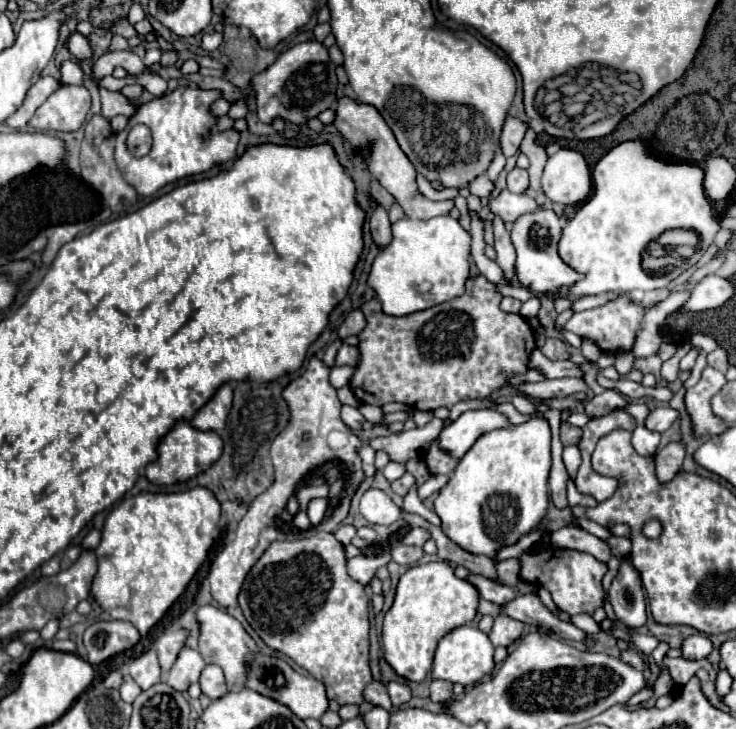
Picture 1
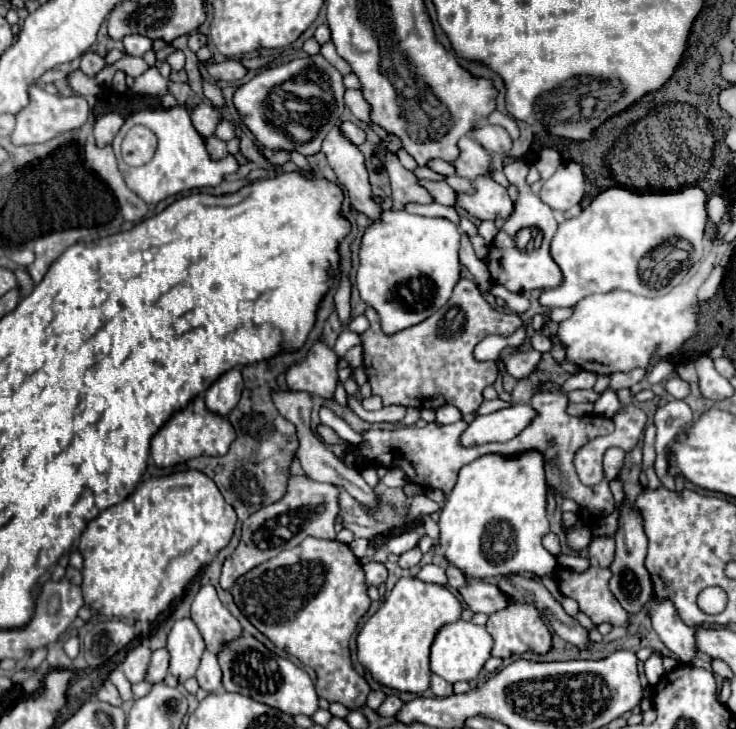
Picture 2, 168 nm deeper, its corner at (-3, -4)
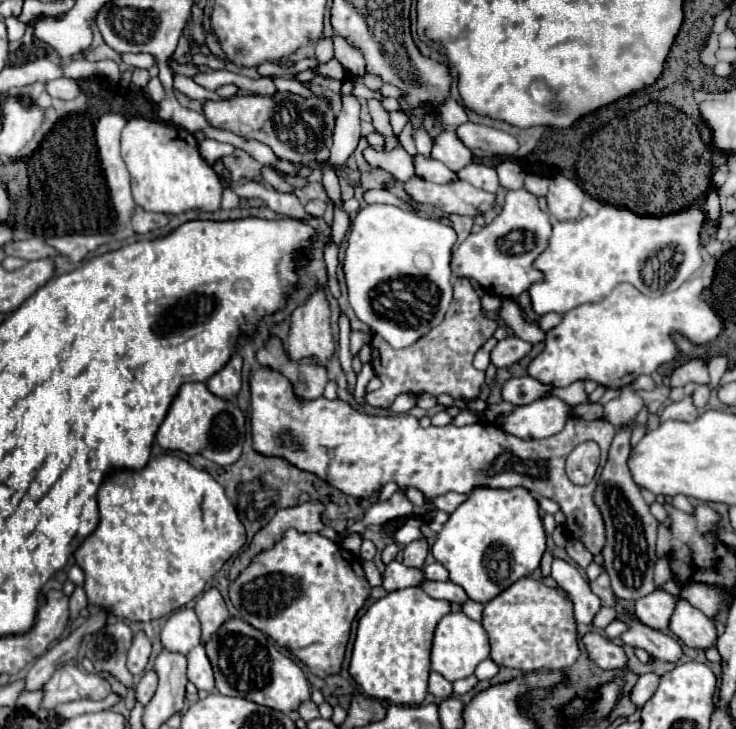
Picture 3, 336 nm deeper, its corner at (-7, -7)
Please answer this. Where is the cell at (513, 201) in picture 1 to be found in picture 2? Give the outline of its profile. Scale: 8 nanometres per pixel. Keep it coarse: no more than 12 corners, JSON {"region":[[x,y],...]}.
{"region":[[475,179],[475,195],[459,207],[477,219],[507,219],[515,211],[507,189]]}

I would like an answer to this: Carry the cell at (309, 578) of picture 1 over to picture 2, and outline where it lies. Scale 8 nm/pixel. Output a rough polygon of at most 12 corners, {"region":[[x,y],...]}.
{"region":[[307,537],[233,585],[241,613],[347,709],[369,611],[349,545]]}

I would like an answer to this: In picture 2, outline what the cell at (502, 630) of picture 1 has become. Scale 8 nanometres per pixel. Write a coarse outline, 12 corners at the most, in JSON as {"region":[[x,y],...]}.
{"region":[[533,605],[491,615],[493,657],[547,653],[551,633]]}

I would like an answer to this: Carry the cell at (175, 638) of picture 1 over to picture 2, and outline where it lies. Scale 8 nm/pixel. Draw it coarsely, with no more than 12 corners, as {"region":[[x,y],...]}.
{"region":[[153,651],[147,681],[163,681],[169,669],[169,651]]}

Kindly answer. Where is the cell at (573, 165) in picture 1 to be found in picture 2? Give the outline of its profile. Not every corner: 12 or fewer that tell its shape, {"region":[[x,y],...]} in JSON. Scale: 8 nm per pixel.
{"region":[[563,163],[539,197],[555,211],[577,205],[585,193],[583,167]]}

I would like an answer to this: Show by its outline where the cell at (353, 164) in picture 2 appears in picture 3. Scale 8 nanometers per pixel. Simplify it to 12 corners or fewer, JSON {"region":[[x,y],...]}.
{"region":[[353,78],[341,84],[343,108],[335,122],[331,162],[343,168],[359,130]]}

